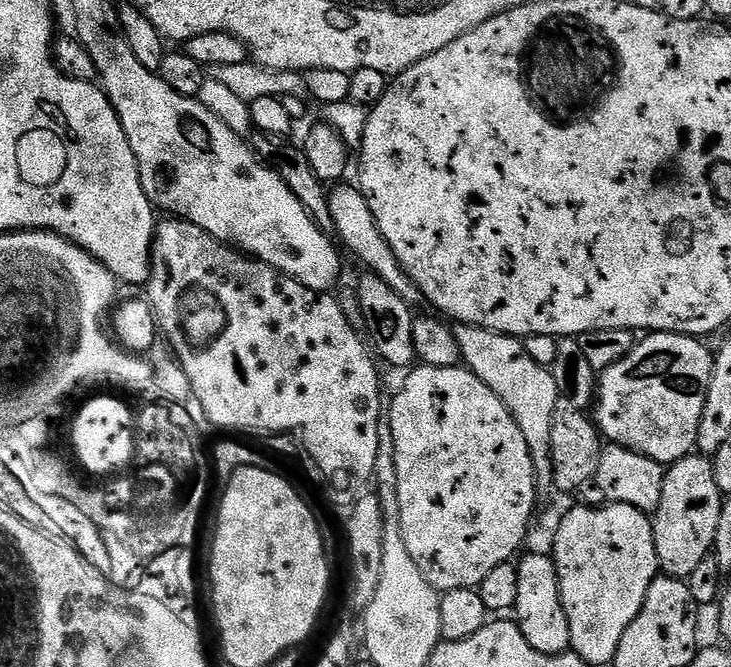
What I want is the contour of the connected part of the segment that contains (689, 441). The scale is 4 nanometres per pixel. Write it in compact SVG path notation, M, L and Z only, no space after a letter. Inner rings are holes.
M653 332L643 337L645 340L633 343L629 352L622 359L614 362L614 366L610 366L605 372L599 373L598 376L598 399L594 404L594 423L600 429L601 437L607 443L617 444L623 448L634 450L638 454L642 454L646 458L650 458L654 462L671 466L678 463L682 458L693 455L696 448L696 439L698 438L698 426L702 422L702 414L706 406L706 398L708 397L708 387L710 386L710 378L712 377L712 361L714 359L713 349L707 348L703 339L695 336L683 336L681 332Z

